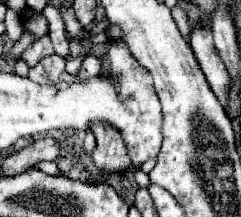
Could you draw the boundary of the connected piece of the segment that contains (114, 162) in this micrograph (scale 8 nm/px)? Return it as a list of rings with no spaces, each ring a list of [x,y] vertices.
[[[94,122],[90,130],[96,136],[96,148],[92,152],[96,166],[104,172],[124,172],[130,166],[130,158],[126,154],[122,134],[118,134],[114,126],[106,126],[104,122]]]

